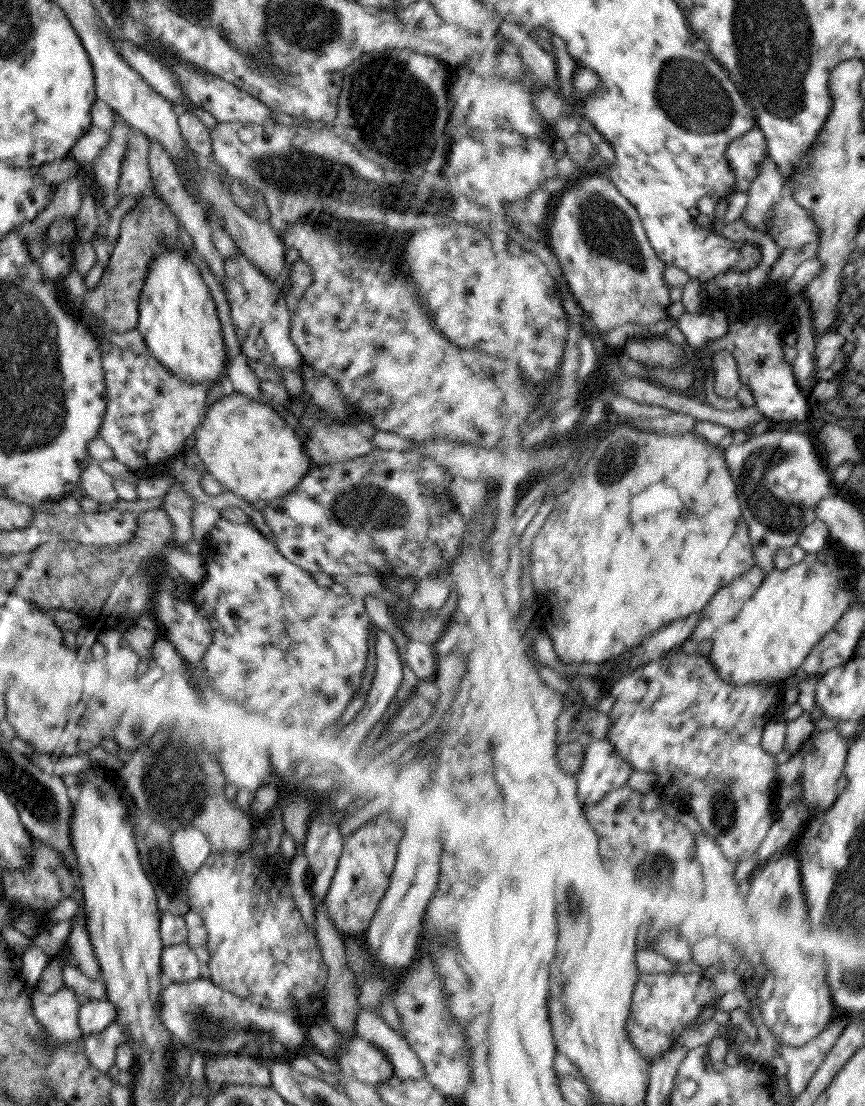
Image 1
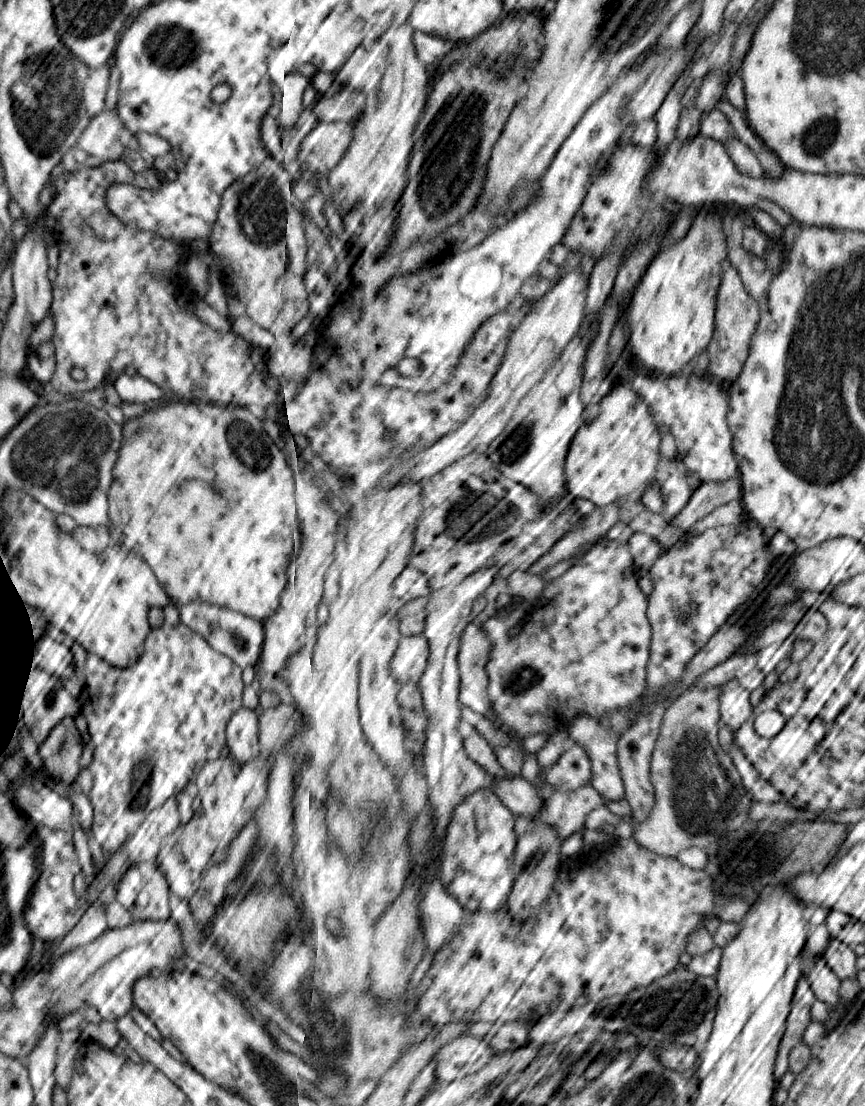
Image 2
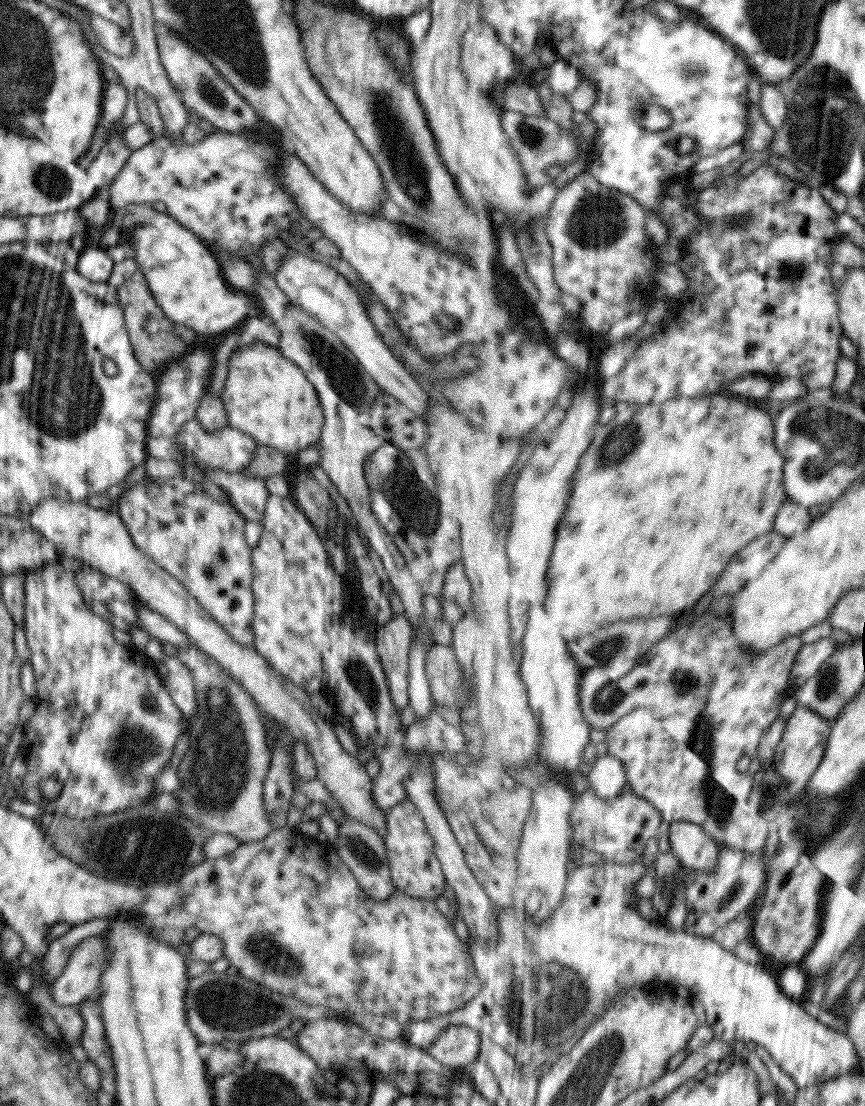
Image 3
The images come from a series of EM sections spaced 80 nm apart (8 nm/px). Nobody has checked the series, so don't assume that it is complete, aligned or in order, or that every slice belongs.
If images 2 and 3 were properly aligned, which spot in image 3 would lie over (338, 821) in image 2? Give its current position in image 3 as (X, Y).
(515, 826)

